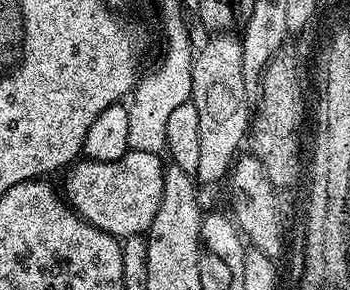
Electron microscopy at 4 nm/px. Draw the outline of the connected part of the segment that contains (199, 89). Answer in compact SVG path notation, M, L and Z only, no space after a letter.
M215 33L210 36L211 40L208 41L207 44L204 45L203 48L201 46L194 52L194 59L192 61L192 73L193 73L193 85L191 86L191 102L195 104L195 108L197 109L197 133L199 134L199 152L197 153L197 169L193 173L196 180L200 184L203 183L219 183L222 184L224 180L226 180L230 170L232 163L235 162L237 156L240 154L241 148L239 146L244 146L245 140L249 135L249 128L251 126L251 117L253 114L252 108L247 107L247 99L249 99L249 93L245 89L245 77L243 76L243 70L241 69L241 57L243 56L243 44L240 42L238 38L234 39L234 34L231 33Z

